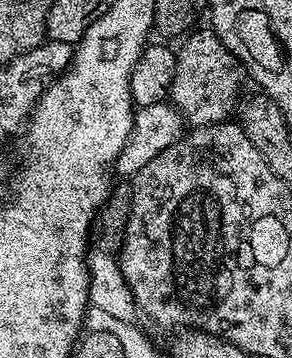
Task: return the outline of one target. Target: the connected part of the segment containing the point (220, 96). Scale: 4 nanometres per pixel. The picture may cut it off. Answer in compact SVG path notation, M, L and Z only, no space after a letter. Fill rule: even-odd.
M205 28L191 32L181 42L183 45L177 46L176 79L172 79L169 95L174 108L194 127L215 125L227 120L230 112L239 108L238 92L242 89L242 77L244 81L242 62L232 55L232 51L228 51L228 47L224 47L213 28Z

